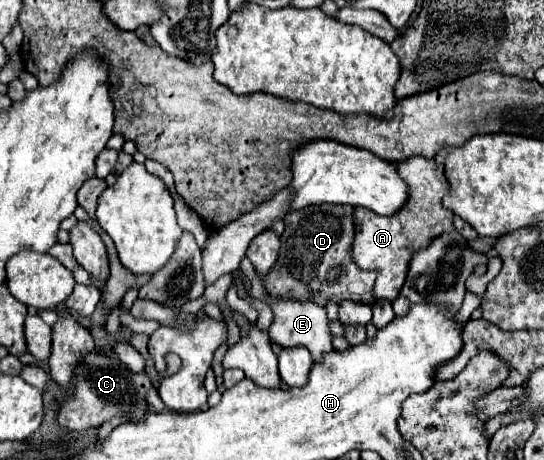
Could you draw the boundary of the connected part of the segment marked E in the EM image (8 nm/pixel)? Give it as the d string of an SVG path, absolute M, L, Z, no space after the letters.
M269 296L269 306L273 310L273 324L269 328L269 338L283 346L283 348L295 348L295 346L305 346L315 362L321 362L325 352L333 352L333 334L329 330L329 320L325 308L309 302L297 302L297 300L271 300Z

